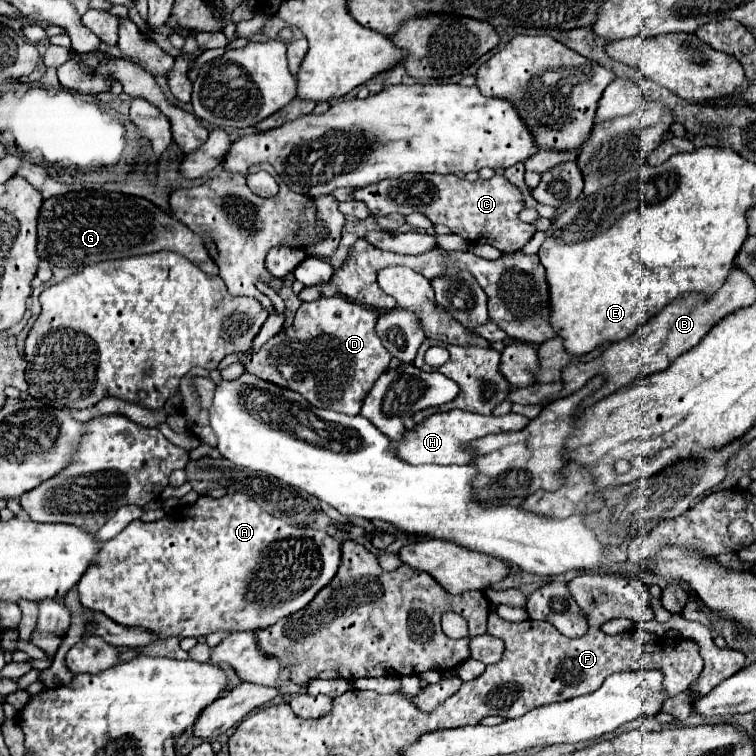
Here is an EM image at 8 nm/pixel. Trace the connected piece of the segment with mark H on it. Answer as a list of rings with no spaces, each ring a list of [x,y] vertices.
[[[454,409],[448,413],[436,413],[418,423],[414,431],[406,431],[404,441],[396,441],[394,447],[398,451],[398,457],[412,463],[438,463],[438,465],[468,465],[474,461],[476,451],[470,447],[472,441],[486,437],[490,433],[506,433],[506,431],[522,431],[530,423],[528,417],[518,415],[518,413],[508,413],[502,417],[496,415],[478,415],[462,409]]]

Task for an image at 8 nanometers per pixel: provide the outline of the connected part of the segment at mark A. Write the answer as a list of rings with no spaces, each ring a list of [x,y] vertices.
[[[240,493],[224,495],[220,499],[204,495],[204,497],[198,497],[198,501],[194,505],[180,507],[180,509],[176,509],[174,513],[166,515],[160,521],[144,523],[144,521],[136,519],[122,533],[118,533],[114,539],[106,541],[102,545],[100,555],[96,557],[96,561],[82,575],[82,579],[78,583],[78,589],[94,589],[94,591],[78,591],[78,597],[80,597],[80,603],[84,607],[90,607],[90,609],[94,609],[98,613],[104,613],[112,621],[116,621],[120,625],[126,625],[126,627],[134,627],[134,625],[146,627],[146,629],[158,633],[160,639],[166,639],[166,637],[172,637],[172,635],[176,635],[176,637],[202,637],[202,635],[208,635],[208,633],[218,631],[218,629],[228,629],[232,633],[234,631],[248,631],[248,629],[266,629],[266,627],[274,625],[276,621],[280,621],[282,617],[290,617],[296,611],[304,609],[314,599],[314,595],[334,579],[334,575],[338,573],[340,561],[342,561],[340,541],[330,537],[324,531],[288,525],[288,523],[272,517],[270,513],[262,511],[252,499],[248,499],[246,495],[240,495]]]

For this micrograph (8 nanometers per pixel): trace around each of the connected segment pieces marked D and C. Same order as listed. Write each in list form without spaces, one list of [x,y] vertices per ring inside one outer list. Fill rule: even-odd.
[[[322,297],[302,303],[292,327],[274,335],[260,351],[242,357],[248,373],[306,397],[314,407],[358,415],[372,383],[388,369],[392,355],[382,347],[374,331],[380,311],[364,307],[346,297]],[[340,367],[340,401],[338,401]]]
[[[406,173],[398,179],[384,179],[380,183],[356,189],[356,199],[364,201],[372,215],[390,213],[422,213],[434,225],[442,223],[452,233],[464,237],[468,243],[488,243],[502,253],[512,253],[524,249],[524,245],[534,237],[536,227],[532,223],[522,223],[518,213],[524,209],[522,191],[506,181],[502,175],[490,179],[476,179],[474,183],[458,179],[456,175],[430,175]]]

